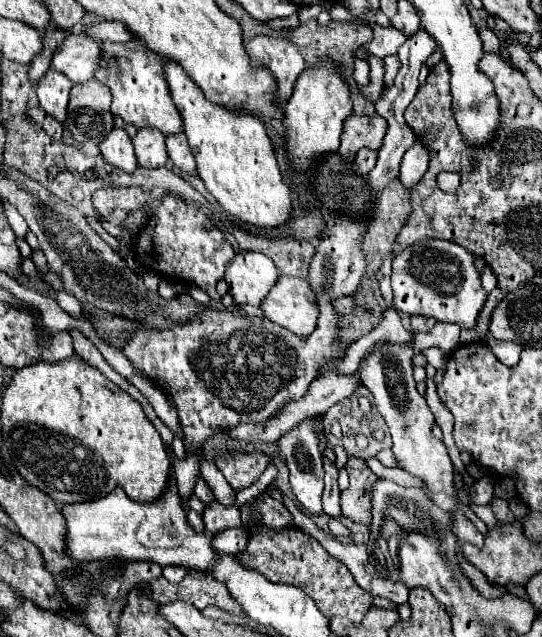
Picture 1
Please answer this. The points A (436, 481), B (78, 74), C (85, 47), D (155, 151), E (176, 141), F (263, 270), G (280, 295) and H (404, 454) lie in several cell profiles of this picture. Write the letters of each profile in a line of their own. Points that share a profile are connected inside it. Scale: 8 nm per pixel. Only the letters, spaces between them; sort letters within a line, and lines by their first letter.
A H
B C
D
E
F
G

